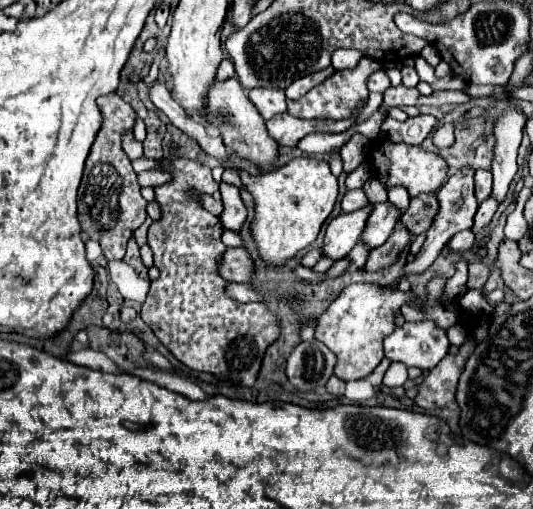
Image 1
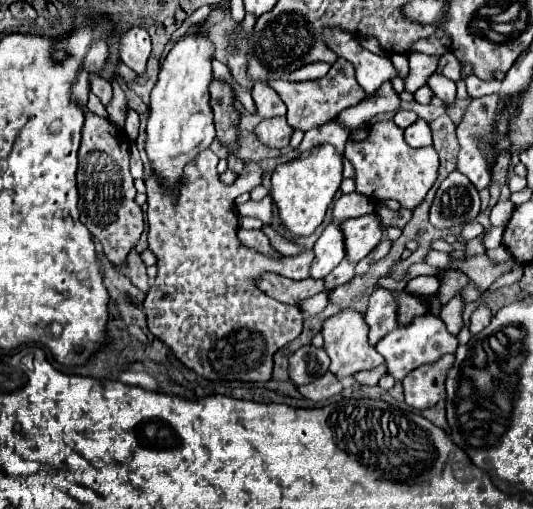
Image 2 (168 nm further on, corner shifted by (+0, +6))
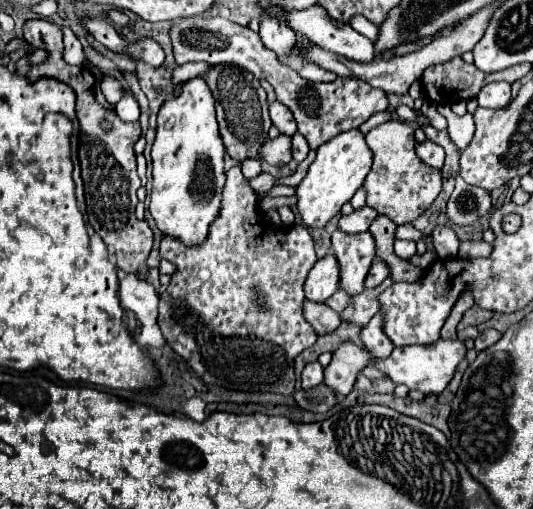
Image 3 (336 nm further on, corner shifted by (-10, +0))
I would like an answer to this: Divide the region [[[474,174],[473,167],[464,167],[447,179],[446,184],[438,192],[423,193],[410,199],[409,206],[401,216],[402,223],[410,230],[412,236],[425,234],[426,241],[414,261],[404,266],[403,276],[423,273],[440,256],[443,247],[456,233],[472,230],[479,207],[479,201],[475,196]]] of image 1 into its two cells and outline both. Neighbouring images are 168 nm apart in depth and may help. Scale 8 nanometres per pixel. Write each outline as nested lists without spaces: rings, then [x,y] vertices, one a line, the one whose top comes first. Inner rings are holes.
[[[473,167],[459,169],[450,179],[447,179],[446,184],[439,189],[437,192],[438,202],[440,204],[438,214],[434,217],[431,229],[426,231],[424,246],[420,249],[419,253],[416,254],[414,261],[404,266],[403,276],[423,273],[433,264],[434,260],[440,256],[443,247],[447,245],[448,241],[456,235],[456,233],[464,230],[472,230],[473,221],[479,207],[479,201],[475,196],[474,174],[475,170]]]
[[[437,192],[423,193],[410,199],[401,220],[412,236],[423,235],[431,229],[439,209]]]

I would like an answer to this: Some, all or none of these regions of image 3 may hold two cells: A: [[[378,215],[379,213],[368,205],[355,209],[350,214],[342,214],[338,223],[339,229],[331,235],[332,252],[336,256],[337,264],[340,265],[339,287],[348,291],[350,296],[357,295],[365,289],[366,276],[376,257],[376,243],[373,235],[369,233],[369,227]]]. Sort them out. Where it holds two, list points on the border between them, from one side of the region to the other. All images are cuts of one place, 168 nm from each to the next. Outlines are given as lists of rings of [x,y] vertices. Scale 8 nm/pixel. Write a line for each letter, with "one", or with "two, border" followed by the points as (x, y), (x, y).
A: two, border (339, 228), (350, 233), (368, 230)

